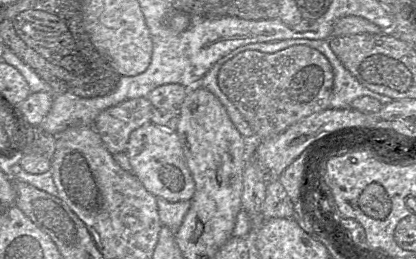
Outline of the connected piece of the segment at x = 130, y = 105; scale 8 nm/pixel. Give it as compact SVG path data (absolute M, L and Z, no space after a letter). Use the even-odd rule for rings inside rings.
M133 98L103 110L93 124L112 154L126 152L131 132L151 122L153 105L147 98Z

